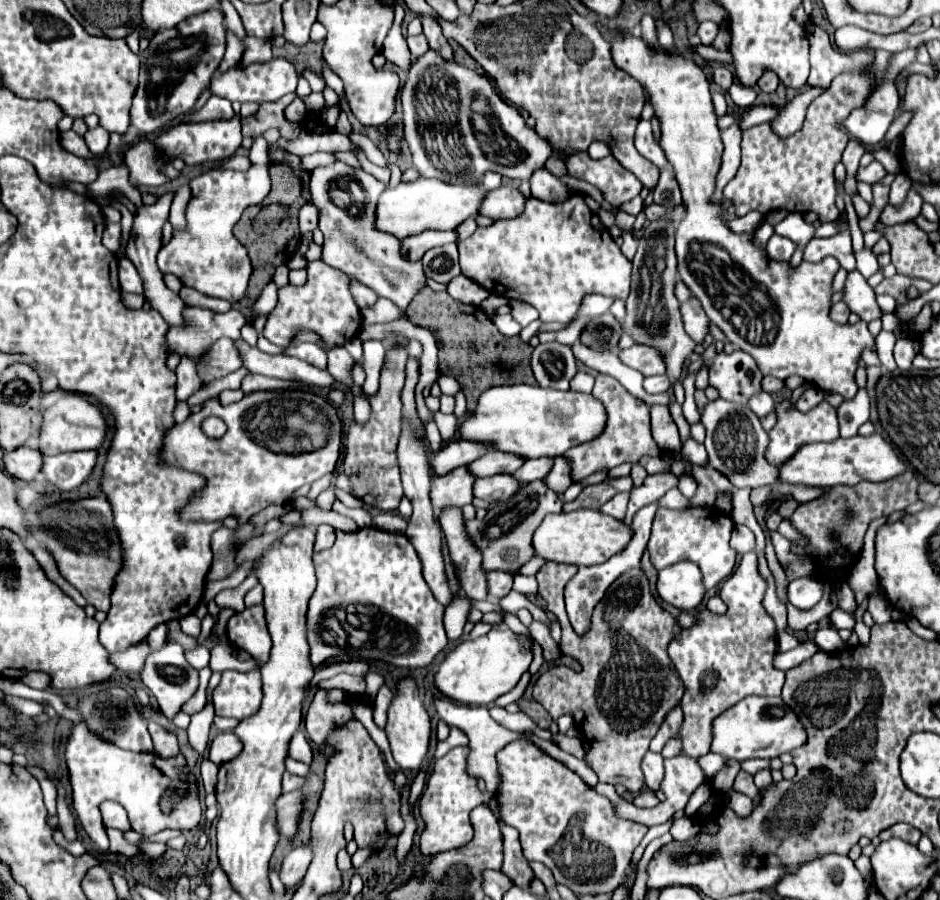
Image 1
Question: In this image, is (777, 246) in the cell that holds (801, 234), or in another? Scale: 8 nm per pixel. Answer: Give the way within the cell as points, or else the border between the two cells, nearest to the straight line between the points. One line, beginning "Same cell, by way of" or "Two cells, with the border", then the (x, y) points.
Two cells, with the border (775, 235), (793, 240), (795, 245), (797, 245), (789, 263)

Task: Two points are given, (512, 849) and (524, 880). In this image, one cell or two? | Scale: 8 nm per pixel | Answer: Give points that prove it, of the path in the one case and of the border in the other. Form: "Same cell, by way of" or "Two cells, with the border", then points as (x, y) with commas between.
Same cell, by way of (518, 855)

